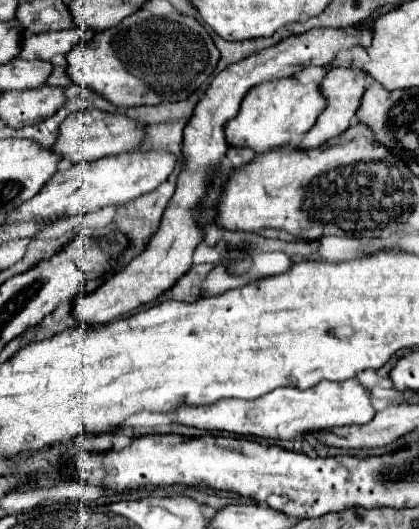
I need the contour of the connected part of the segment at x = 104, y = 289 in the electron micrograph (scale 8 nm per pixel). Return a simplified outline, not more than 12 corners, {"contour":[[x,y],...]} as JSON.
{"contour":[[365,23],[287,37],[215,75],[147,249],[75,301],[87,325],[157,299],[193,263],[225,125],[263,81],[367,47]]}

